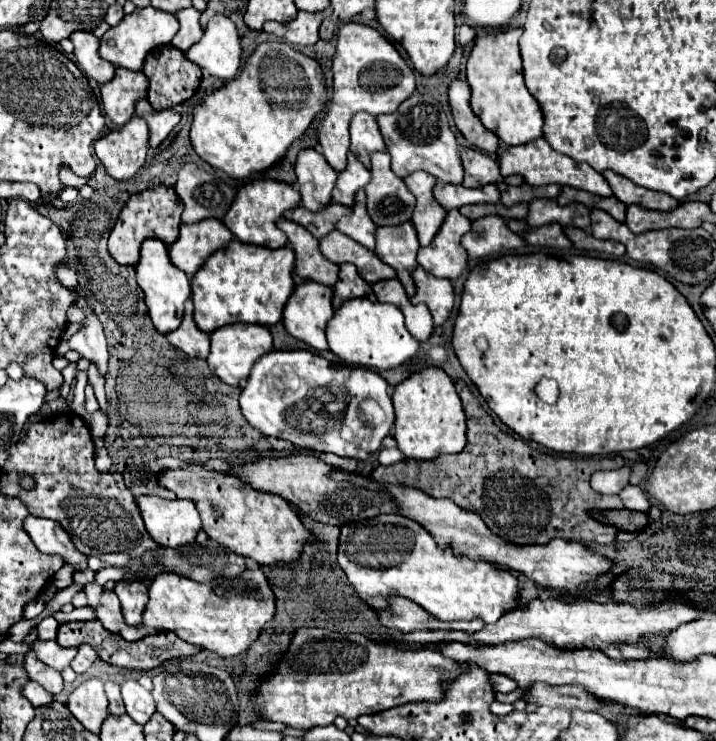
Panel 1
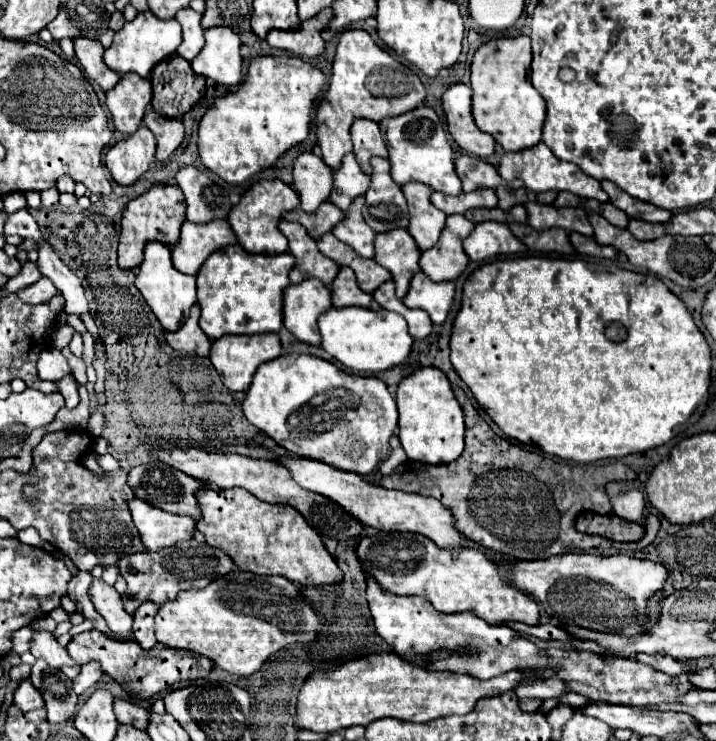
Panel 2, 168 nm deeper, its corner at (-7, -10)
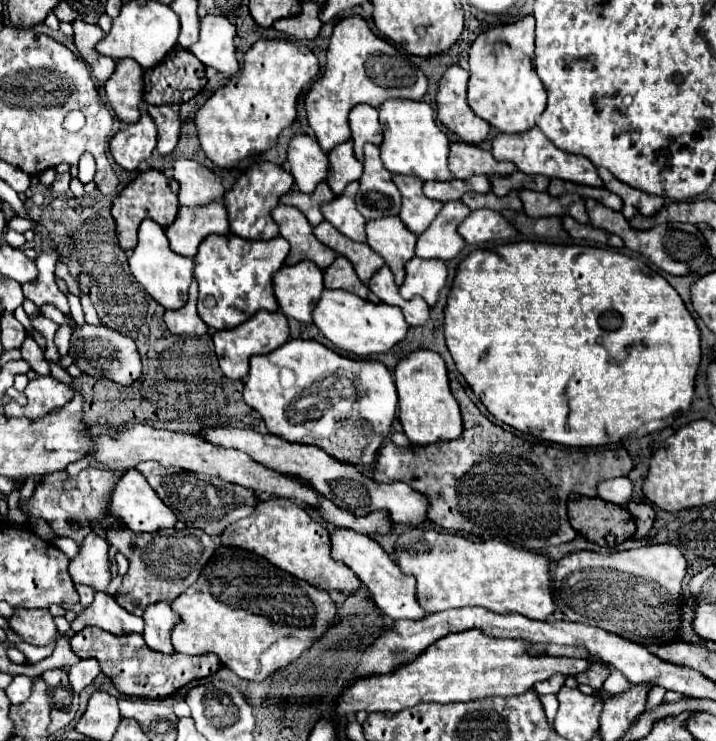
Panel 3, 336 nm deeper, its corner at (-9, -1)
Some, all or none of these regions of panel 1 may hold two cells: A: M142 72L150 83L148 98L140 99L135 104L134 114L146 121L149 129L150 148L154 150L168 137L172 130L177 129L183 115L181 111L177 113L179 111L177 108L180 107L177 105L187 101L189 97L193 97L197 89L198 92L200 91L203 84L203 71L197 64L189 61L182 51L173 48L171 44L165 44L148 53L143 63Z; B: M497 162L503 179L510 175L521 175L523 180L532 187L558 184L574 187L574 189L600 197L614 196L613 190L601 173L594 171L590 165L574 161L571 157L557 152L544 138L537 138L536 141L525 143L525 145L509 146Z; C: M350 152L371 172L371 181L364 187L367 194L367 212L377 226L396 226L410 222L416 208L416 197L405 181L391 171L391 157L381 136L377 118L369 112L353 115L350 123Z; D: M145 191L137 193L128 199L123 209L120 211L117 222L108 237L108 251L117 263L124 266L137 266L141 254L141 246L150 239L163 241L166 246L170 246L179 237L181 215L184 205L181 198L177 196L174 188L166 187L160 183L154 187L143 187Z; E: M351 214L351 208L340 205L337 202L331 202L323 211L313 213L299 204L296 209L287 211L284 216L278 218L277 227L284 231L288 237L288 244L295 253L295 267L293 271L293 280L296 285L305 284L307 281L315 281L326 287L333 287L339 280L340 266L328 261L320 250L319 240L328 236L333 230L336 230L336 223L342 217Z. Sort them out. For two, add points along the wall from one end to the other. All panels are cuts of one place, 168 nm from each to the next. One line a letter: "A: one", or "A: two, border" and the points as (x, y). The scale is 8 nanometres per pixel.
A: two, border (148, 98), (148, 102), (156, 109), (169, 107), (176, 109)
B: one
C: two, border (385, 152), (376, 151), (370, 156), (370, 169)
D: one
E: two, border (284, 215), (296, 224), (306, 228), (318, 240)

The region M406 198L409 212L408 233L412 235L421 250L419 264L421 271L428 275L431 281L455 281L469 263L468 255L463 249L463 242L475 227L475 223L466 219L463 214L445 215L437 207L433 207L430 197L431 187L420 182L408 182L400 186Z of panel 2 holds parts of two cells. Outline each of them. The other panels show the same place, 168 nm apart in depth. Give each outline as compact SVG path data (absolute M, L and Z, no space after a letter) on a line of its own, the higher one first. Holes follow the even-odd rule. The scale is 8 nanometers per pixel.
M408 182L400 186L406 198L409 212L408 233L412 235L421 252L436 245L446 224L447 215L433 207L431 187L420 182Z
M463 214L449 215L436 245L421 252L419 264L421 271L431 281L455 281L469 263L463 249L463 242L475 227L475 223Z

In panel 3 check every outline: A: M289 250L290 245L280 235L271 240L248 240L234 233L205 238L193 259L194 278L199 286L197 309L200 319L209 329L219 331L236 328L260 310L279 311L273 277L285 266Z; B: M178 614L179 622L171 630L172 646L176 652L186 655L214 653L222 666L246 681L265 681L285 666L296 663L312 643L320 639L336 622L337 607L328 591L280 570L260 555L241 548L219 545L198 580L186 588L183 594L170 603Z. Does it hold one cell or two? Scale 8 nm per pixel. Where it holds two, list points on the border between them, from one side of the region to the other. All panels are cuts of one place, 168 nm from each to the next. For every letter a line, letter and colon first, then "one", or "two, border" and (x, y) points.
A: one
B: one

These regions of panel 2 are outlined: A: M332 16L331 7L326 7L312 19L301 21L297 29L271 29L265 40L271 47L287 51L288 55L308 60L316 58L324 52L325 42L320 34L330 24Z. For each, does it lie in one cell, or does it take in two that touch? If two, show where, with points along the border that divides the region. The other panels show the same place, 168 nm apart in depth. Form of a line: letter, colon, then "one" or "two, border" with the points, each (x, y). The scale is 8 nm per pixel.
A: one

